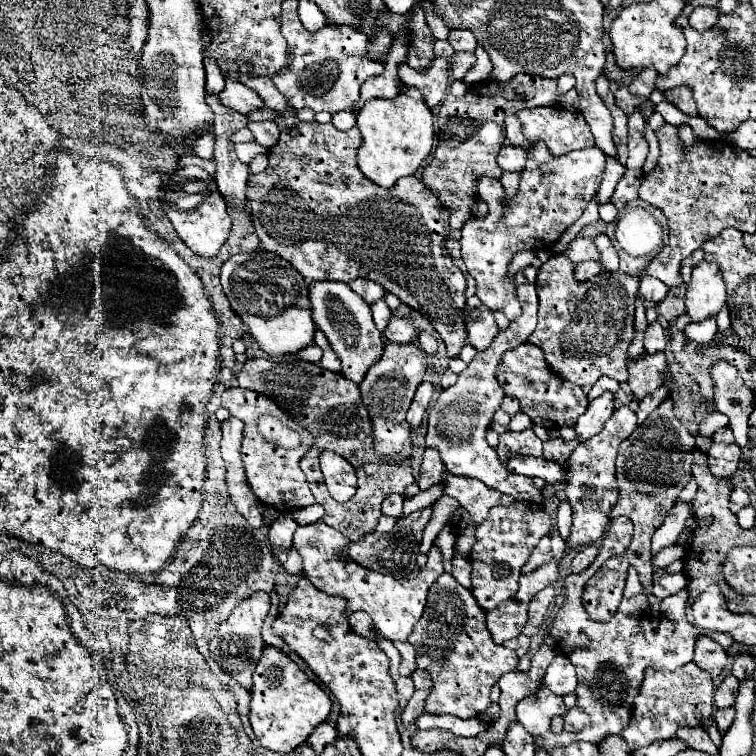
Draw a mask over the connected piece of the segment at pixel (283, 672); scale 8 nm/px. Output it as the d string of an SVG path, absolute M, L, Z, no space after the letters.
M265 646L253 674L251 688L251 726L263 748L279 754L289 754L305 744L309 734L327 720L331 698L315 684L287 654L273 646Z

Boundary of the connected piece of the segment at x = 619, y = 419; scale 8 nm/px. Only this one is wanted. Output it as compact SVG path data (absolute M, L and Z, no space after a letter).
M621 406L613 412L611 420L597 436L581 442L569 456L567 462L569 476L567 476L565 494L573 508L573 526L571 526L571 536L567 540L567 548L593 544L603 536L609 524L609 512L617 502L617 476L615 476L617 448L621 440L627 440L635 428L637 428L635 412L631 412L627 406Z

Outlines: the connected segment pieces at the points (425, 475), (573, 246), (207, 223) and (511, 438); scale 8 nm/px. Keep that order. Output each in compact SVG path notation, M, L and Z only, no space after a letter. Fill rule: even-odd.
M427 448L423 452L423 462L421 462L421 470L419 470L419 478L413 482L413 486L409 486L405 490L405 496L415 496L435 484L441 482L441 474L445 472L445 466L441 464L441 458L437 454L437 450L433 448Z
M575 238L569 244L565 256L571 258L575 264L583 262L583 260L599 260L599 252L597 252L593 240L585 240L585 238Z
M187 166L187 168L175 170L169 178L169 184L165 184L165 186L169 186L169 188L161 192L161 202L165 204L165 214L171 220L173 228L177 230L179 238L195 254L199 254L203 258L213 258L219 252L219 248L225 244L225 240L231 232L231 218L227 214L227 206L225 206L223 196L217 192L217 184L213 184L213 178L203 168ZM197 200L199 200L199 214L195 214ZM185 208L189 208L187 214L185 214Z
M523 430L523 432L505 432L499 436L499 446L497 454L503 466L513 456L541 456L541 440L535 436L533 430Z

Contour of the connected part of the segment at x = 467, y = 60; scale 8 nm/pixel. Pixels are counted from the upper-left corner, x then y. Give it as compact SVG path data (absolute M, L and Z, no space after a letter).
M461 52L461 54L453 54L453 64L451 64L451 72L457 80L461 80L465 76L465 72L475 64L475 56L473 54L467 54L467 52Z

